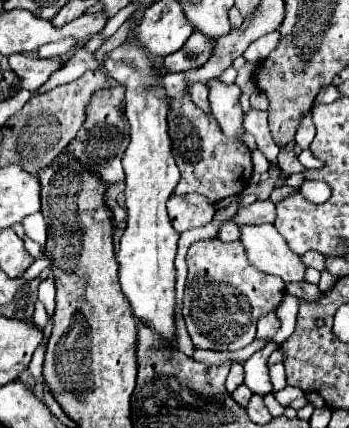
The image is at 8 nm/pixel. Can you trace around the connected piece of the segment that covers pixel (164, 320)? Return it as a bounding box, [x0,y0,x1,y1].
[40,43,180,345]

